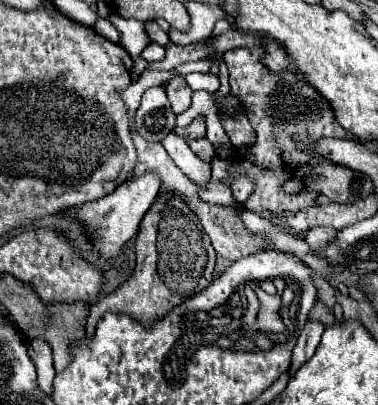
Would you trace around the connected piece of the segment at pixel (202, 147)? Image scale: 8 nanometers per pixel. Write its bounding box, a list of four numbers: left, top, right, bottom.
[186,139,214,163]

